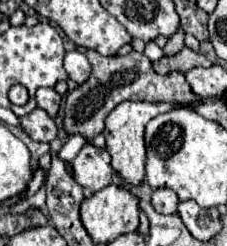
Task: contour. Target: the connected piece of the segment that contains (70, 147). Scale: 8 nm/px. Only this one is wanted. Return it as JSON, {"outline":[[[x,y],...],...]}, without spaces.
{"outline":[[[76,133],[76,135],[72,135],[72,137],[62,145],[62,149],[58,151],[58,157],[60,157],[64,163],[70,163],[84,145],[86,145],[86,137],[80,135],[80,133]]]}

